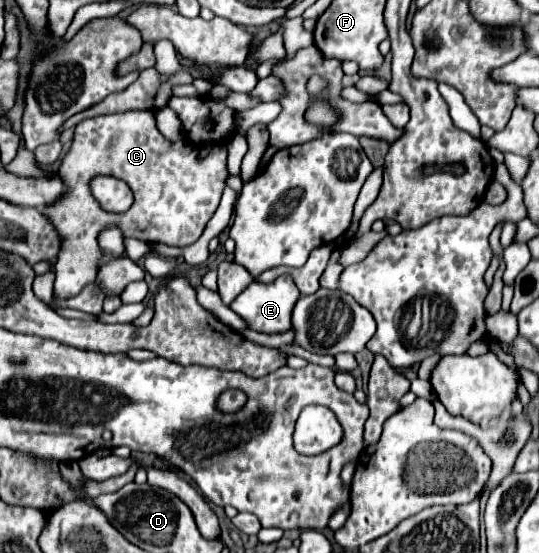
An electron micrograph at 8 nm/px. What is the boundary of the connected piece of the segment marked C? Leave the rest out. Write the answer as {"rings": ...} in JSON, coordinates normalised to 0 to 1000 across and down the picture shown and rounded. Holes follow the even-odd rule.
{"rings":[[[239,201],[239,204],[210,204],[210,208],[187,208],[173,215],[158,215],[139,230],[139,248],[132,269],[121,277],[113,288],[109,302],[109,320],[117,324],[121,349],[95,371],[80,374],[83,392],[102,407],[109,432],[113,432],[113,454],[102,476],[102,537],[135,537],[143,533],[158,515],[176,508],[184,468],[187,468],[187,452],[180,430],[184,421],[199,410],[221,410],[232,429],[250,429],[269,439],[280,436],[302,436],[321,447],[347,447],[358,443],[384,400],[395,392],[410,349],[417,342],[417,320],[421,320],[421,269],[416,259],[403,260],[386,280],[386,289],[365,288],[365,266],[347,262],[347,255],[328,255],[317,259],[310,255],[291,226],[288,212],[280,201]],[[176,316],[206,316],[217,324],[228,324],[247,353],[250,367],[236,385],[195,385],[180,363],[173,363],[173,353],[165,349],[165,327]]]}

